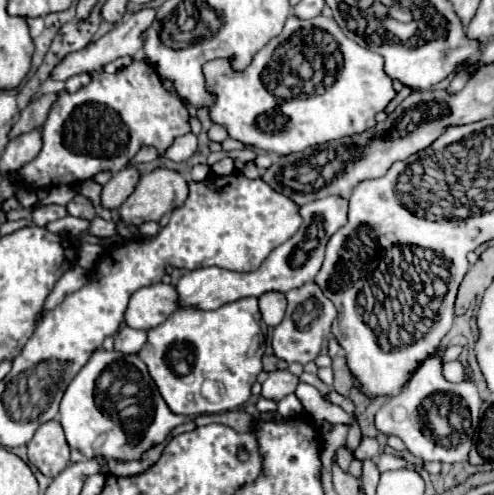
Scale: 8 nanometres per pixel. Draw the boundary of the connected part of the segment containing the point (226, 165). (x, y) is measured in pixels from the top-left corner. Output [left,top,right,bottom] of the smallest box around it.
[211,155,235,175]

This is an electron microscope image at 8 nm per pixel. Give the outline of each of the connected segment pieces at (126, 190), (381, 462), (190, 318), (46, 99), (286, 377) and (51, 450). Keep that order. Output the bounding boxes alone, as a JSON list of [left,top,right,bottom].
[[101,165,141,209],[377,455,405,471],[139,297,267,417],[9,95,55,139],[261,371,299,401],[27,421,71,479]]

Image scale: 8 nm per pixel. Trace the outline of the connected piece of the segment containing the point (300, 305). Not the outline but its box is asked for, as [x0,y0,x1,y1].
[271,283,337,365]

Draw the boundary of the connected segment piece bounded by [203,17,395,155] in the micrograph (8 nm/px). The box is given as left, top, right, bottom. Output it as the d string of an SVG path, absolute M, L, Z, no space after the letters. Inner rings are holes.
M289 17L281 35L259 49L243 71L235 71L231 59L213 59L203 65L203 75L207 93L215 97L215 103L207 107L209 119L217 125L223 125L231 139L275 155L291 155L307 147L329 143L333 139L363 133L375 127L375 115L383 111L395 97L393 81L383 71L383 57L365 51L355 41L347 39L331 17L315 17L309 21ZM313 29L329 33L339 45L343 67L337 71L335 83L331 87L325 87L323 93L295 95L289 99L275 97L275 85L281 85L281 81L279 77L275 77L273 81L273 65L289 63L291 51L297 49L295 45L307 43L309 37L313 37Z

